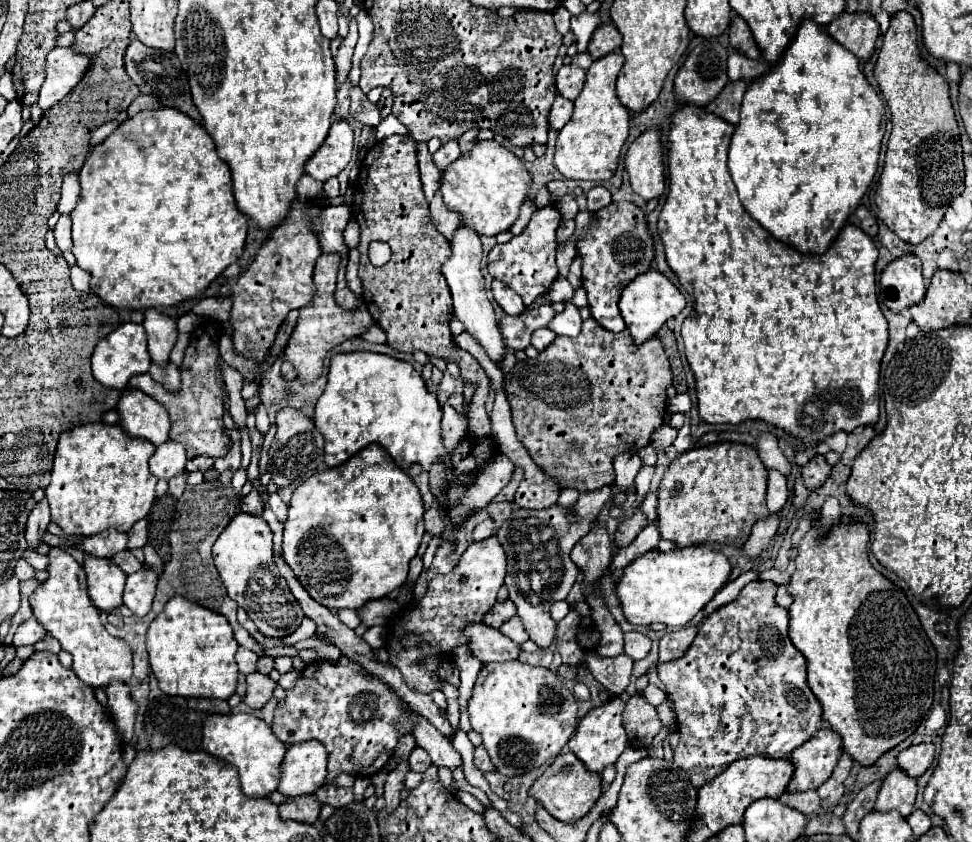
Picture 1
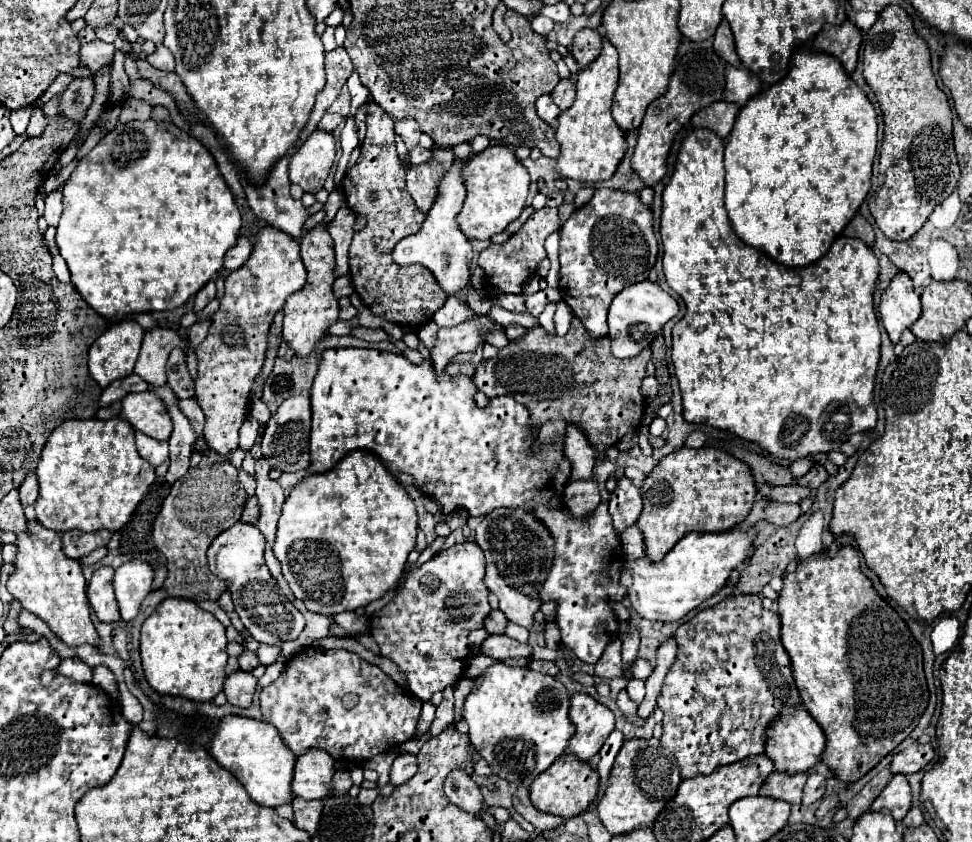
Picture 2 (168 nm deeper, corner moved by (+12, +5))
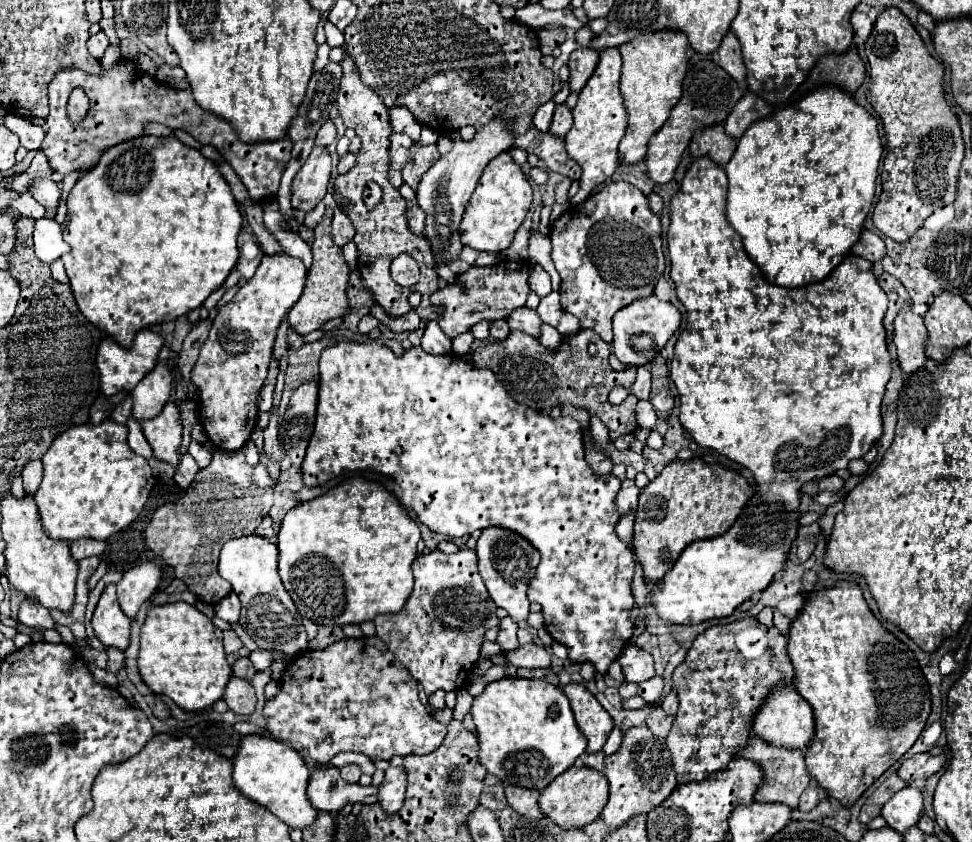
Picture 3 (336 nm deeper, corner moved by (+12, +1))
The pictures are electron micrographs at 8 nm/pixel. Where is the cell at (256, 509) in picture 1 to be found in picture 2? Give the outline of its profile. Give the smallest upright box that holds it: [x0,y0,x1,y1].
[242,496,258,524]

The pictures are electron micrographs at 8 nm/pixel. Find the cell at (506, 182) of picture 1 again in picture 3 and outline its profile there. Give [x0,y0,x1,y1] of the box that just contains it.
[460,152,532,252]

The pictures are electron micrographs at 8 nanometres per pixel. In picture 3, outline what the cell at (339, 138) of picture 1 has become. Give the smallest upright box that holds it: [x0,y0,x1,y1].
[292,146,330,212]

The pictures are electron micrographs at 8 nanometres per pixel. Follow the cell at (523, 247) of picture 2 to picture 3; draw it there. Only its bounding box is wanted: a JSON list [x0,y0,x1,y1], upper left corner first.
[430,262,530,340]

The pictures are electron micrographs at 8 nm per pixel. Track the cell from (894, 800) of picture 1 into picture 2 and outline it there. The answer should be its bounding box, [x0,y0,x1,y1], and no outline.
[872,774,912,822]

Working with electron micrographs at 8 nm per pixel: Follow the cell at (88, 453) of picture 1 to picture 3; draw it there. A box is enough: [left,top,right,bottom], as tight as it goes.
[34,420,157,540]

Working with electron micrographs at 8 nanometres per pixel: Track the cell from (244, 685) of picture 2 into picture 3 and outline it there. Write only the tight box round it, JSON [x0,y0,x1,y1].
[224,678,256,714]

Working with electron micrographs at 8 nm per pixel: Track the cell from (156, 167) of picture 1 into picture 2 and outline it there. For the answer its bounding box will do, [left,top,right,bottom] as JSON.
[56,118,242,320]

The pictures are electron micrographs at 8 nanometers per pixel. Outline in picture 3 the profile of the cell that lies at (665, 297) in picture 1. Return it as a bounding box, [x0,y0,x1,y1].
[612,294,682,366]

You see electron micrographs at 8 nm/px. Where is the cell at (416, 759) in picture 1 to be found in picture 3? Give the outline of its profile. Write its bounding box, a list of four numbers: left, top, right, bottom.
[378,768,406,814]

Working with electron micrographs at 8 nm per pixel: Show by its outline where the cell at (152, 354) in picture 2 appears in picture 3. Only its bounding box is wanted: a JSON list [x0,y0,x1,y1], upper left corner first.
[132,362,172,420]

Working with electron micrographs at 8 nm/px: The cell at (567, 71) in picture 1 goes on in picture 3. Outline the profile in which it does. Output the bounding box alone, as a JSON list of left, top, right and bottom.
[548,104,572,138]

